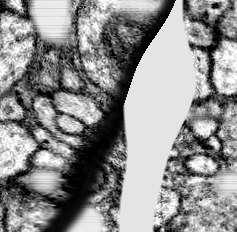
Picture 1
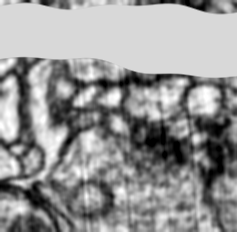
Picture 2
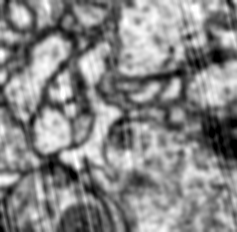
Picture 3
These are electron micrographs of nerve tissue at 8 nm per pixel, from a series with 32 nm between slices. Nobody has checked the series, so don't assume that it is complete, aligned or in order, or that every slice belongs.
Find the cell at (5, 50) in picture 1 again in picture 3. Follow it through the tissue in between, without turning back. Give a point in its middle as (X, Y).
(25, 95)

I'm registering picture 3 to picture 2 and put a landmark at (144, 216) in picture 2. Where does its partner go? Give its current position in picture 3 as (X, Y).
(202, 197)

